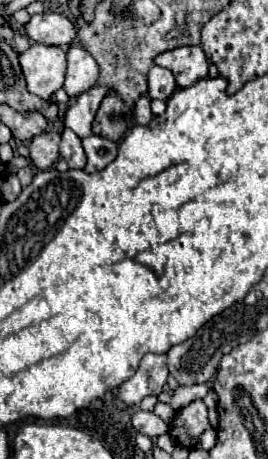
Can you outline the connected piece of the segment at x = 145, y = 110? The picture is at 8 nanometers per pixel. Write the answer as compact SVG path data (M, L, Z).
M143 93L139 97L139 101L135 103L135 119L139 125L147 125L151 119L153 119L153 113L151 113L151 99L147 93Z

